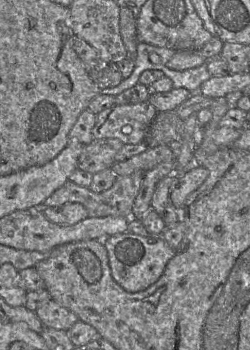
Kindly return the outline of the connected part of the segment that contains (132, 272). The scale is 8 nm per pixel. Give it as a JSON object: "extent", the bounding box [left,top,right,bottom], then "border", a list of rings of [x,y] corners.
{"extent":[103,232,176,293],"border":[[[126,232],[105,238],[103,241],[108,251],[113,279],[130,293],[144,291],[156,283],[176,253],[176,250],[172,249],[162,236],[145,237]]]}

